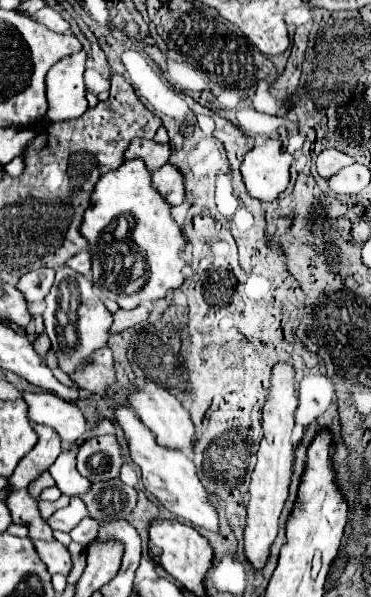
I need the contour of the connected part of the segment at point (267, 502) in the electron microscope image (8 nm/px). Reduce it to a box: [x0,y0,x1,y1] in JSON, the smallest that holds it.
[244,364,298,570]

